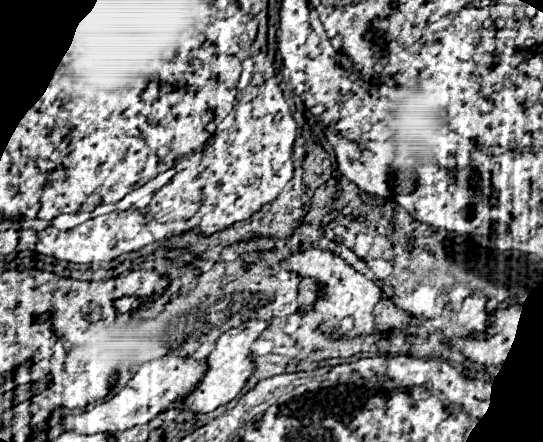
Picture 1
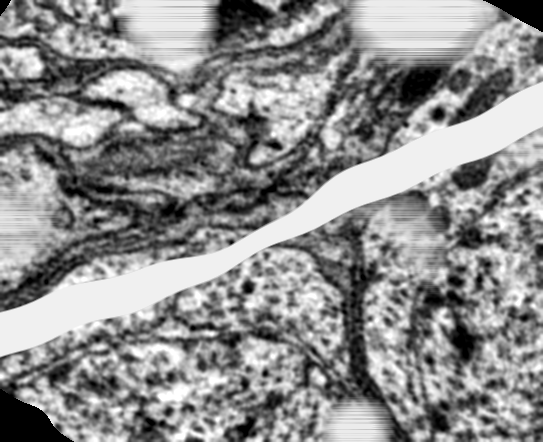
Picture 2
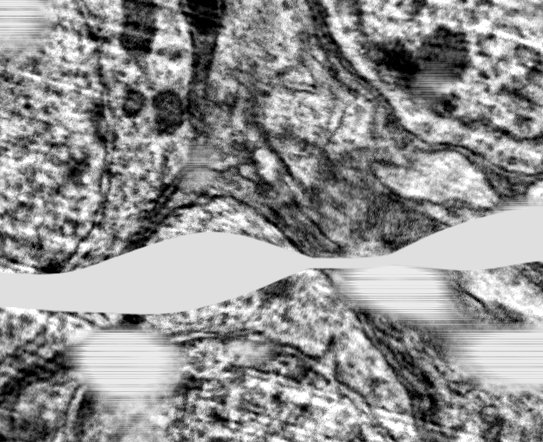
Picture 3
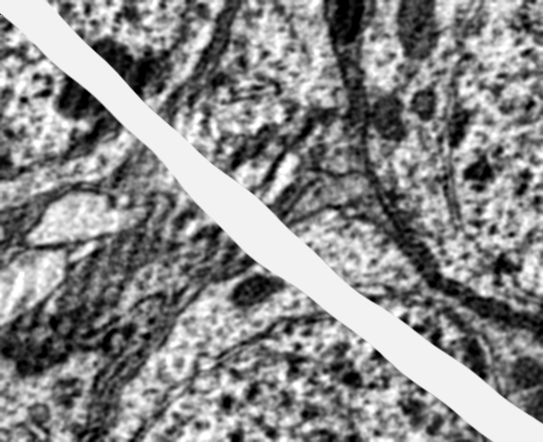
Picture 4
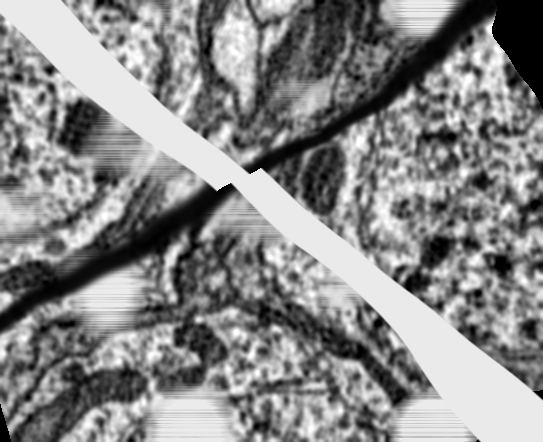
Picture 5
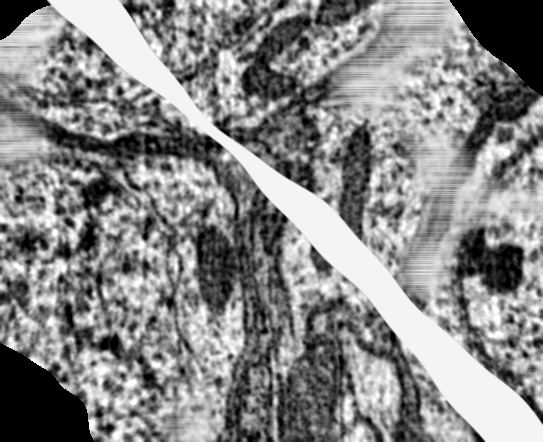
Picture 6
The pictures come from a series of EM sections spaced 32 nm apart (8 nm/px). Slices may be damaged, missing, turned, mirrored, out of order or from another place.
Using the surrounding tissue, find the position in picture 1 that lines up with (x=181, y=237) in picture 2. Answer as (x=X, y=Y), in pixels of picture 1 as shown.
(x=184, y=239)

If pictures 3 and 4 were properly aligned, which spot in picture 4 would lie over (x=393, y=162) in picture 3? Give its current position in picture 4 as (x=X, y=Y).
(x=135, y=199)

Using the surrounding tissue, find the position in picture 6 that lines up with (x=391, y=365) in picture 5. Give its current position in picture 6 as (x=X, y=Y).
(x=74, y=156)

